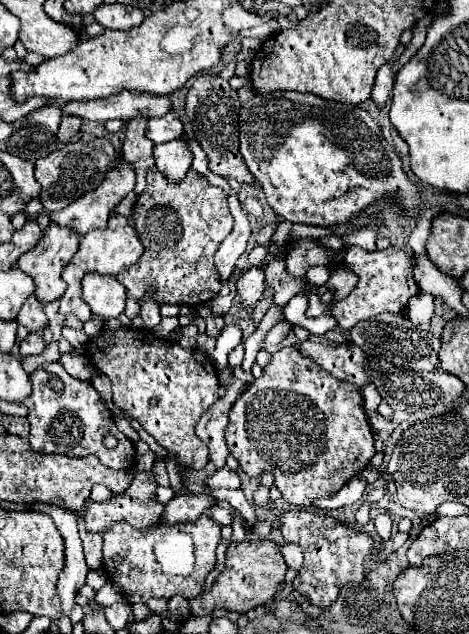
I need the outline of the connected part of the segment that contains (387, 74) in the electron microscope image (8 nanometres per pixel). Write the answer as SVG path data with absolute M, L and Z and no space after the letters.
M387 62L379 68L377 72L377 78L375 78L375 84L373 84L373 90L371 90L371 100L379 106L383 106L389 96L391 96L391 90L393 90L393 82L395 82L395 72L391 70L393 64Z

